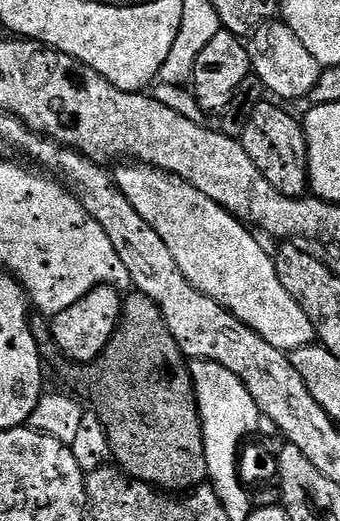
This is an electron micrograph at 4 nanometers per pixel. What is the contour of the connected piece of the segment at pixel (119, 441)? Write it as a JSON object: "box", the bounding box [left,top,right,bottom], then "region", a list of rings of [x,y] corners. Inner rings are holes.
{"box":[71,291,208,491],"region":[[[131,291],[131,294],[122,298],[122,317],[115,333],[109,339],[108,345],[102,354],[91,364],[76,364],[71,377],[75,381],[84,381],[87,384],[87,393],[91,396],[90,408],[95,414],[95,418],[101,423],[101,427],[107,436],[107,448],[114,464],[122,472],[135,481],[141,481],[144,485],[152,486],[160,491],[175,491],[171,489],[183,489],[179,491],[194,491],[208,480],[207,464],[205,463],[205,447],[203,446],[203,421],[199,417],[199,405],[195,402],[195,385],[191,382],[191,370],[188,358],[184,357],[177,339],[169,331],[157,303],[149,299],[143,293]]]}

